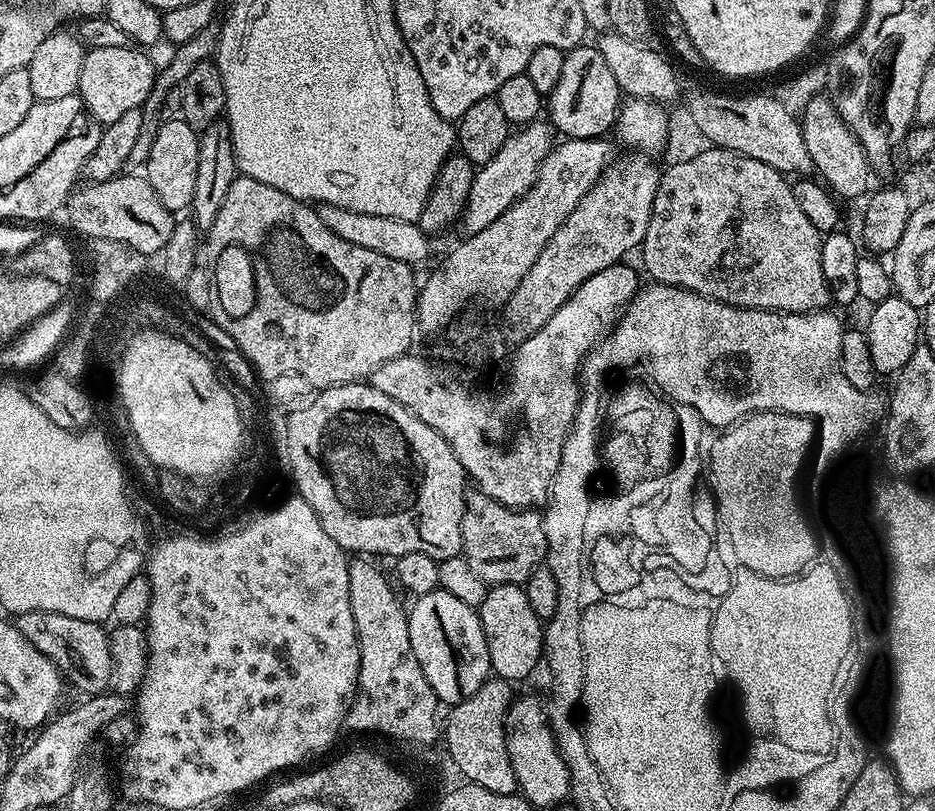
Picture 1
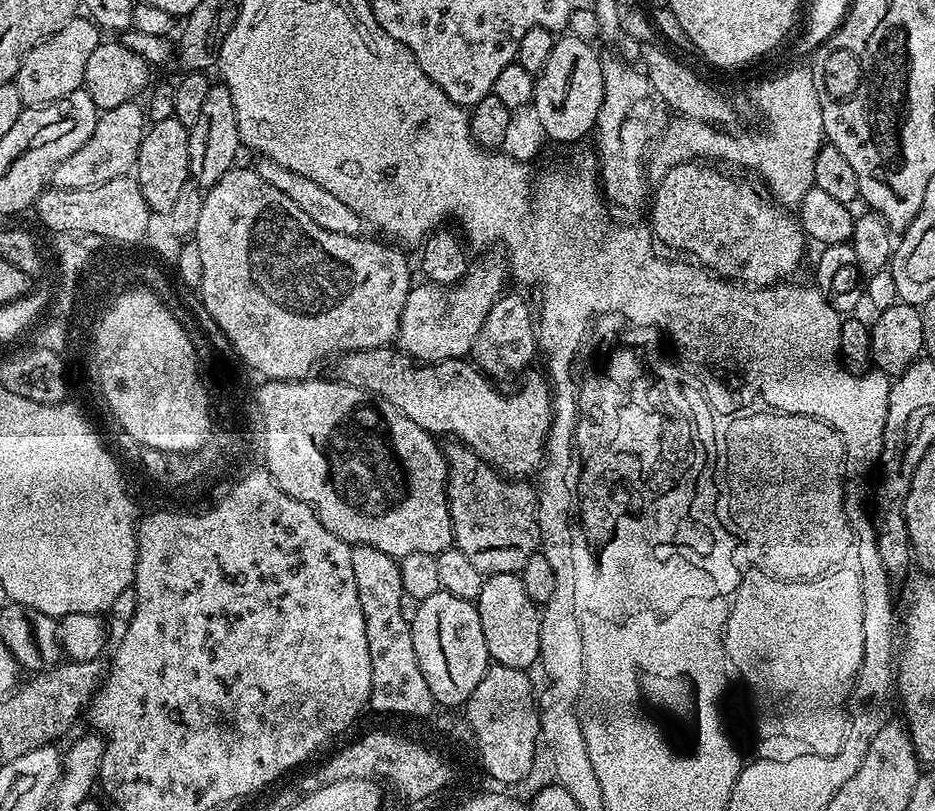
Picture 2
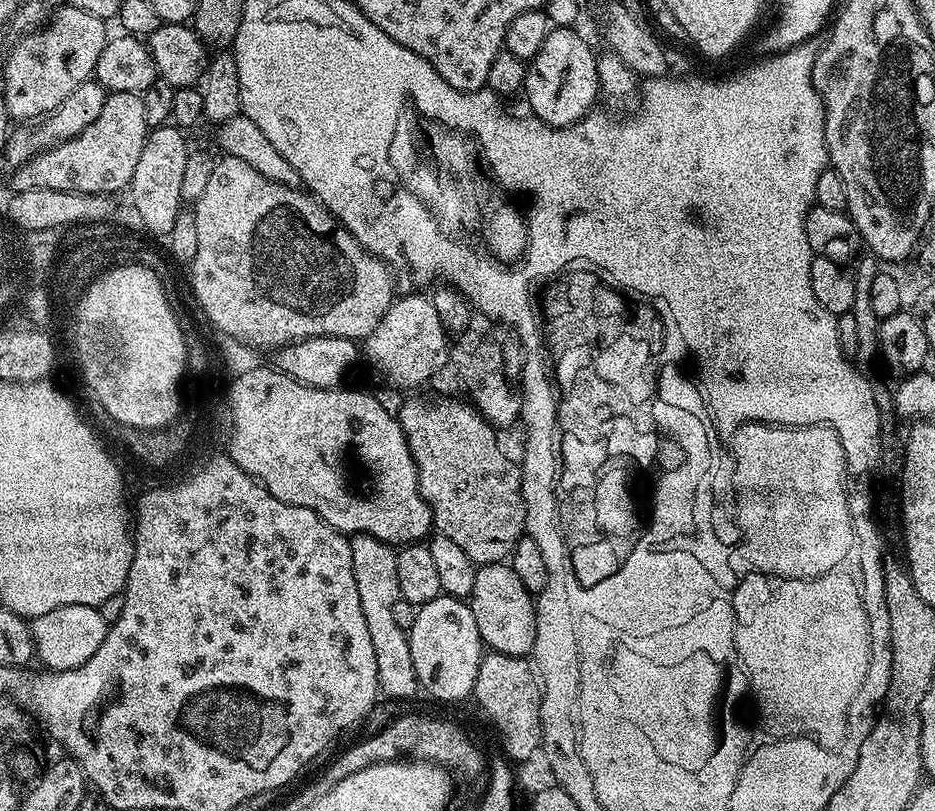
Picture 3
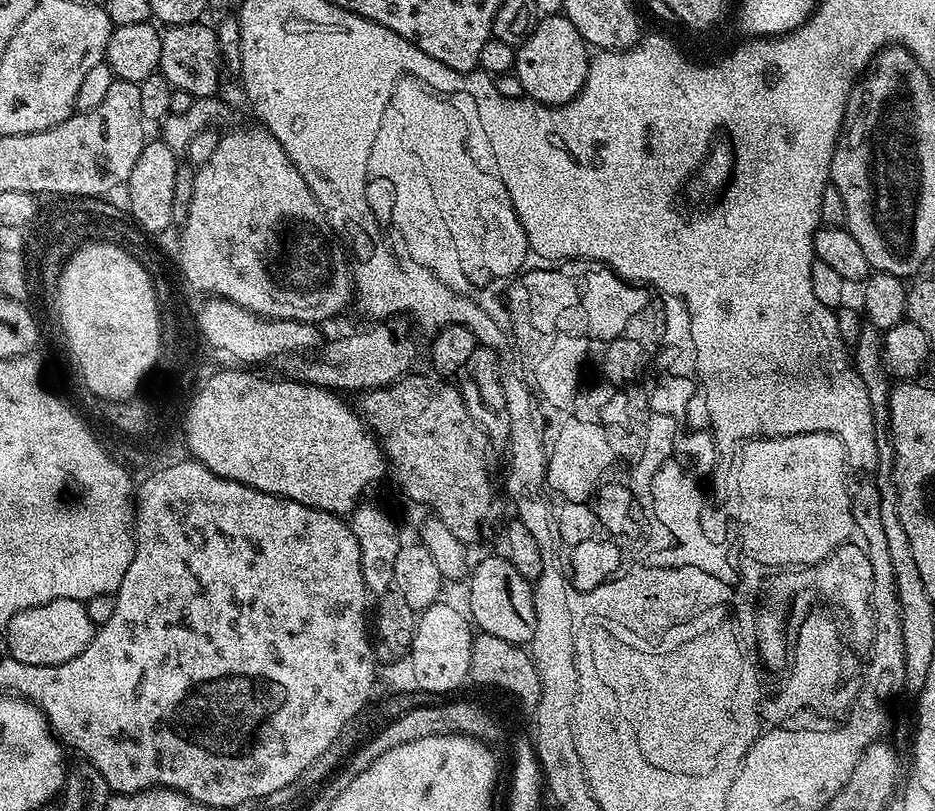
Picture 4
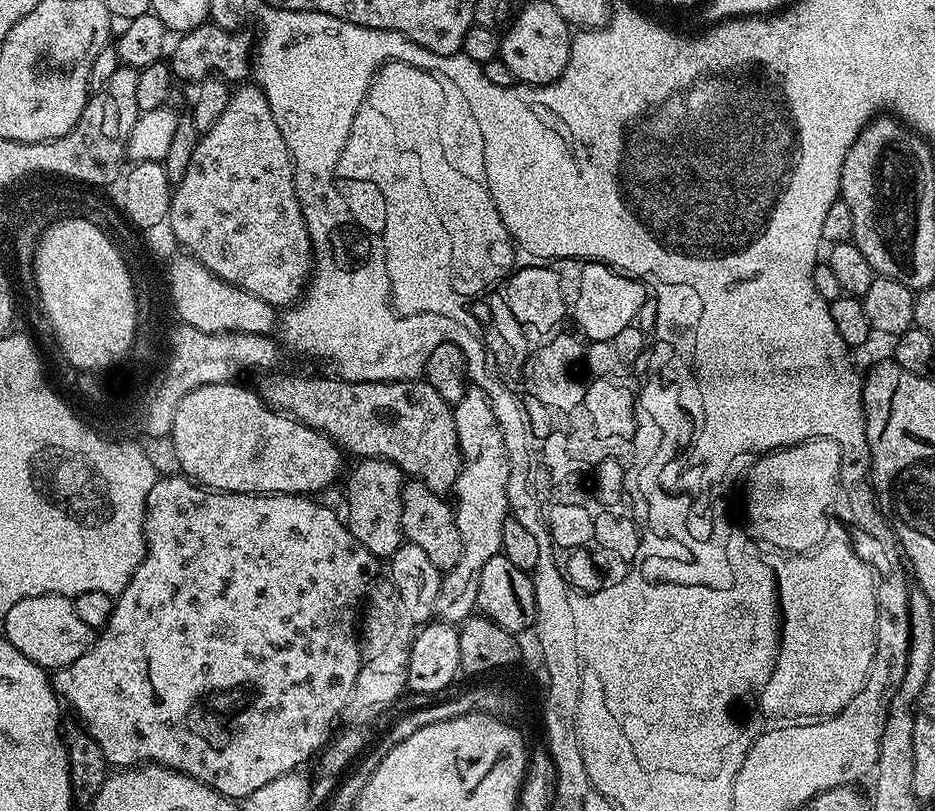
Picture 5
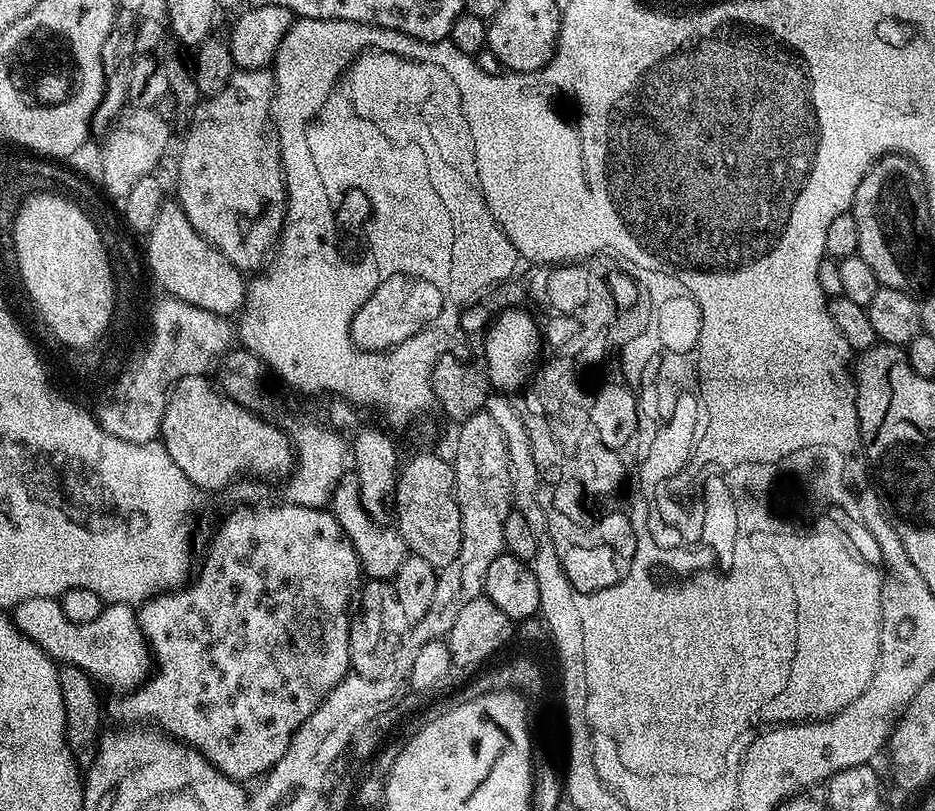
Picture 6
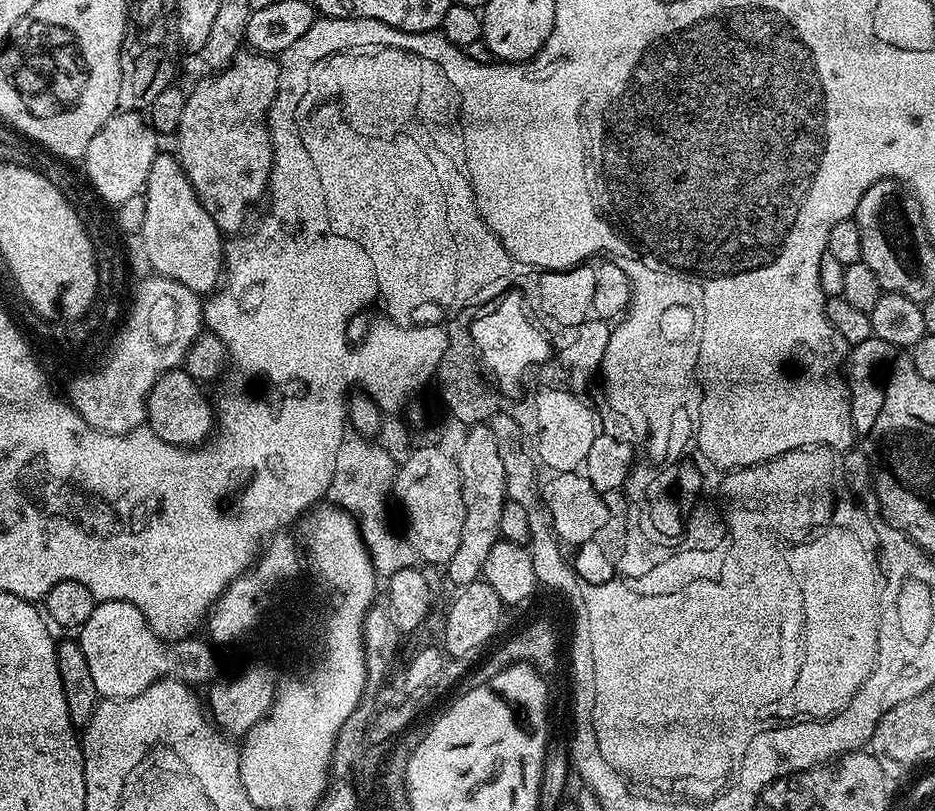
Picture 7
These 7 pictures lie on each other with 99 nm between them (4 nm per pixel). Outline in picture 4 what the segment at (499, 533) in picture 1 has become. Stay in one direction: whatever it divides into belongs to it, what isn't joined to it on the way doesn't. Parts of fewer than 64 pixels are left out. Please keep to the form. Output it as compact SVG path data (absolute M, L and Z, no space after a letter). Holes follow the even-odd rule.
M409 374L387 388L373 388L359 397L358 411L373 436L384 449L387 467L396 475L400 488L416 504L429 508L431 515L446 525L450 534L469 546L496 516L496 484L488 469L490 441L474 422L459 387L444 378Z

